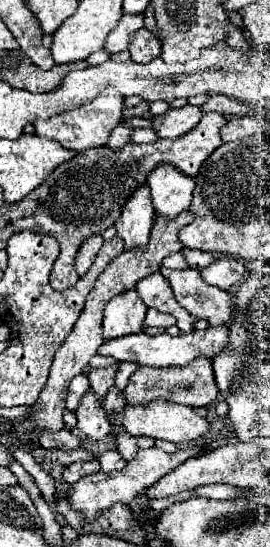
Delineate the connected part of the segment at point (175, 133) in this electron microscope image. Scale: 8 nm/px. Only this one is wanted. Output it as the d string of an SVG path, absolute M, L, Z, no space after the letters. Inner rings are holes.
M186 104L184 108L170 108L160 116L152 116L152 130L158 138L178 138L190 128L194 128L202 118L202 110L198 106Z

